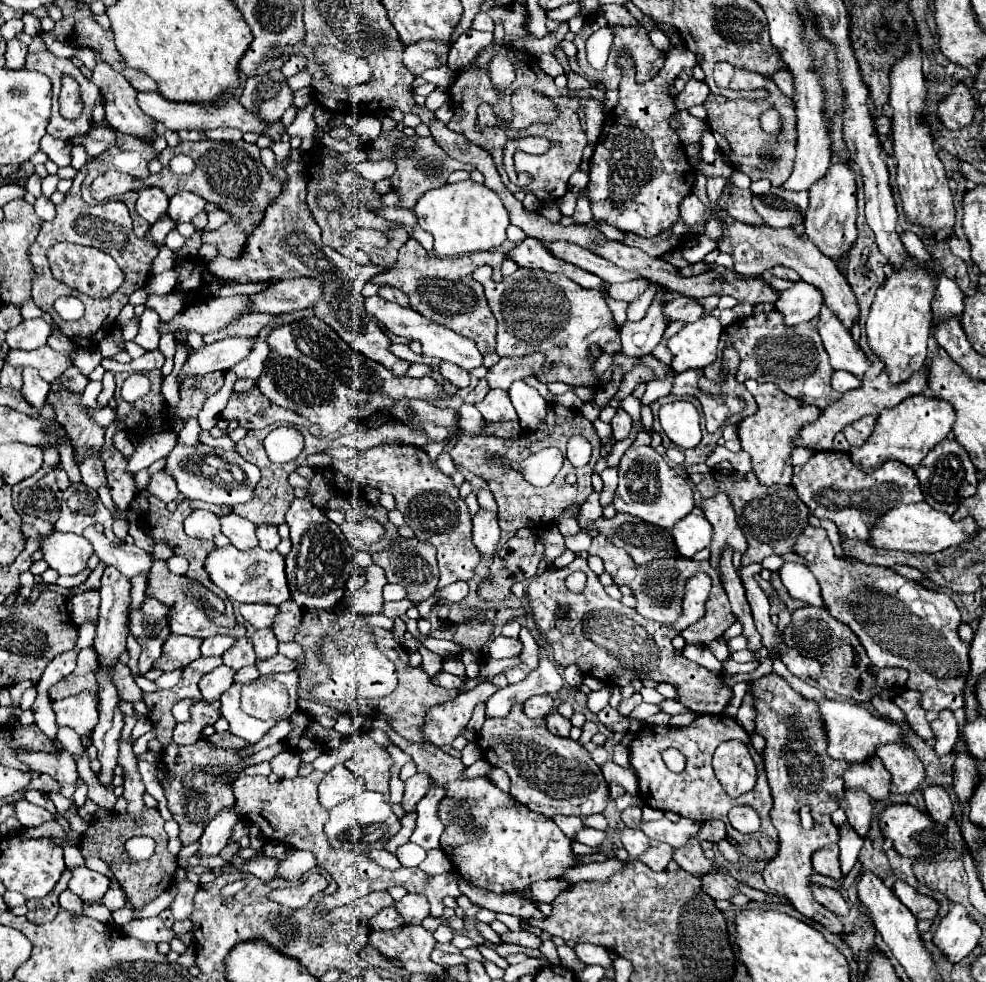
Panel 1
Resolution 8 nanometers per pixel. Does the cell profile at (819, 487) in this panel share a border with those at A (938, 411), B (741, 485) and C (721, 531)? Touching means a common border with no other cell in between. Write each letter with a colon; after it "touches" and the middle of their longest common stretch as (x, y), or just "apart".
A: touches (880, 466)
B: touches (800, 498)
C: apart

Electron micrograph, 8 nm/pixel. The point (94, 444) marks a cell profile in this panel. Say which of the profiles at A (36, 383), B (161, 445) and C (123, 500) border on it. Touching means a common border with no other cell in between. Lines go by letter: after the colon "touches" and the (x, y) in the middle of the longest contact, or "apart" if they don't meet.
A: touches (48, 392)
B: apart
C: touches (103, 443)

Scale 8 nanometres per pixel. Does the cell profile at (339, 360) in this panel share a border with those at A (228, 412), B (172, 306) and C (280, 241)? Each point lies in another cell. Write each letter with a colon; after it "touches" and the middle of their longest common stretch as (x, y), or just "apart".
A: touches (287, 408)
B: apart
C: touches (357, 349)

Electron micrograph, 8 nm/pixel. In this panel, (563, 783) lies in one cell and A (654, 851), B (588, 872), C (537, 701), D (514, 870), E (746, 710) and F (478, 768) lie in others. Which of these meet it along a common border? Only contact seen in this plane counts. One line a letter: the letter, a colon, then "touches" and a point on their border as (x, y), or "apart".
A: apart
B: apart
C: touches (530, 717)
D: touches (528, 807)
E: apart
F: touches (488, 761)

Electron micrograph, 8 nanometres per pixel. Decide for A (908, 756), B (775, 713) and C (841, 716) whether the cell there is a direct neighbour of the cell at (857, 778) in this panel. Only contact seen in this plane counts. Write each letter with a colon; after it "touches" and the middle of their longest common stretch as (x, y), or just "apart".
A: touches (887, 770)
B: touches (842, 775)
C: touches (863, 761)

